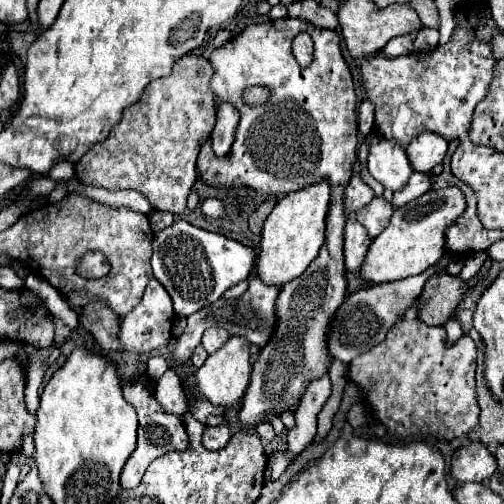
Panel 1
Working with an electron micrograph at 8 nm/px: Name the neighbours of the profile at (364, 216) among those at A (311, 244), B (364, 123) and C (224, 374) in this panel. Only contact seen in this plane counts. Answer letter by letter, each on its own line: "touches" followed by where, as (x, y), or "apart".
A: apart
B: apart
C: apart

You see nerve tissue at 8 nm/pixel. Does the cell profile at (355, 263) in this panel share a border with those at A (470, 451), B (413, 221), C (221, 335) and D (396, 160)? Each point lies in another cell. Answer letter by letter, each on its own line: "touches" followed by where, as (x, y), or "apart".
A: apart
B: touches (365, 257)
C: apart
D: apart

